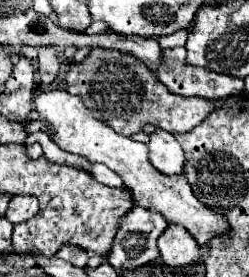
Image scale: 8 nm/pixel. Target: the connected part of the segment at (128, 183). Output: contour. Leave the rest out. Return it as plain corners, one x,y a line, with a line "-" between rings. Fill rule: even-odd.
67,91
39,93
39,95
35,95
33,105
35,105
35,111
39,111
41,117
49,125
53,125
53,129
55,129
53,139
57,141
57,145
61,149
81,155
91,163
107,165
113,173
117,173
123,179
125,187
131,191
137,205
141,205
149,211
161,213
171,223
183,225
201,247
211,247
213,237
229,233
227,219
223,215
215,213
213,209
205,207
193,195
193,191
183,175
167,177
167,175
159,173
151,165
151,161
147,161
147,145
145,143
137,143
131,137
123,137
123,135
115,133
109,125
103,125
101,121
97,121
77,95
69,95

